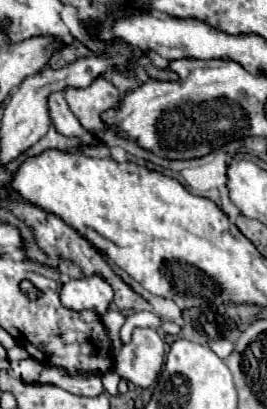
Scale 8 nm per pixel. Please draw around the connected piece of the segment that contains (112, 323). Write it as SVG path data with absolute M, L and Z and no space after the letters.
M109 310L109 312L103 316L103 324L105 324L107 332L109 332L109 338L111 338L111 342L113 342L117 348L121 346L121 342L119 342L119 330L121 330L123 322L125 322L125 316L123 316L119 310Z

